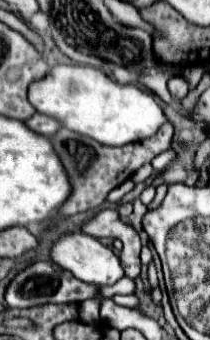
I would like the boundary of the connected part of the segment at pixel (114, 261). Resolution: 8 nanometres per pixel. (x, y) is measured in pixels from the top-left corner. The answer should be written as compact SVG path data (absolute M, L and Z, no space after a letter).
M85 233L63 235L51 249L51 259L77 279L91 285L113 285L125 271L119 257L99 239Z

